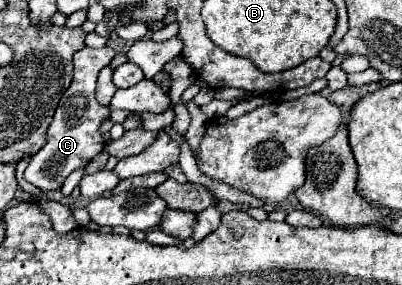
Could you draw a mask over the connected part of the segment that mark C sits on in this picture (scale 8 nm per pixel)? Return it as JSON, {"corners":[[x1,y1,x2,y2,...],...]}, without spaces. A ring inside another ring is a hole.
{"corners":[[85,46,83,50,75,52,73,56,73,82,69,90,61,96,61,102,55,110,53,122,47,130,47,144,33,154,27,170,25,170,25,180,37,186,43,192,49,190,59,190,63,186,63,180,77,168,85,168,85,164,97,156,103,150,103,136,99,132,99,124,109,116,109,108,97,104,95,100,95,86,97,86,97,76,101,68,105,68,115,56,115,50,111,46,103,48,89,48]]}

